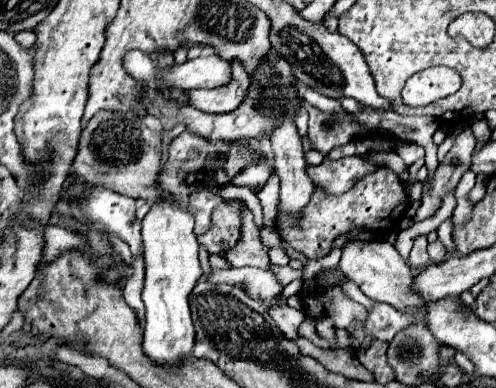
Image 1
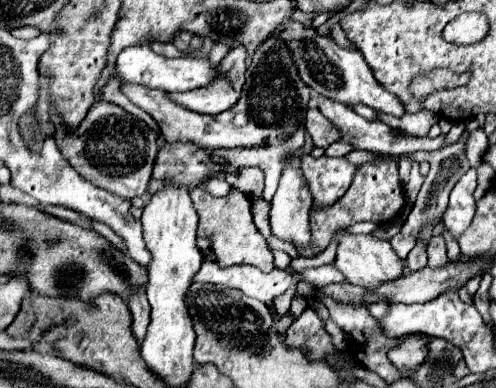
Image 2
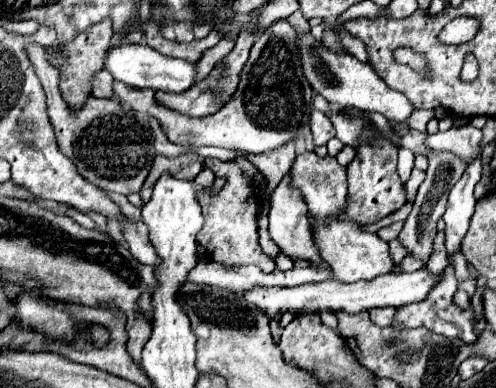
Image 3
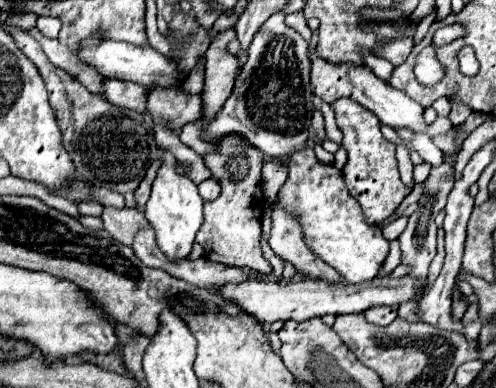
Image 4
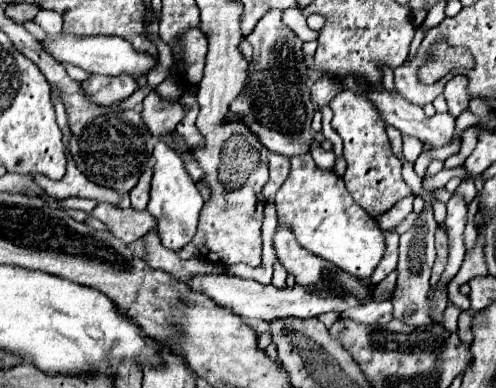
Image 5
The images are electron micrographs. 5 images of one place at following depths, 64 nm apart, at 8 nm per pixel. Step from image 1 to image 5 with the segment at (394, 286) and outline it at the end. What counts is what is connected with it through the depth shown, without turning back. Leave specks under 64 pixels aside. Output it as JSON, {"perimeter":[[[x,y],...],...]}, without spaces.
{"perimeter":[[[310,154],[294,156],[290,162],[290,176],[276,194],[280,226],[290,228],[298,244],[312,254],[334,262],[360,280],[370,278],[384,254],[384,238],[376,220],[352,200],[342,178],[338,178],[334,172],[320,170]]]}

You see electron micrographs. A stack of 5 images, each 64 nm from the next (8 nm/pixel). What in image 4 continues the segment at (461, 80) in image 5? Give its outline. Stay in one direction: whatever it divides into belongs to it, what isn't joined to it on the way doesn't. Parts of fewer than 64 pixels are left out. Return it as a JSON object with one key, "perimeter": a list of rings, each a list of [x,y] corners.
{"perimeter":[[[450,98],[450,106],[452,106],[452,112],[450,112],[448,118],[452,120],[452,124],[462,124],[472,114],[468,104],[464,104],[464,102],[456,100],[456,98]]]}

